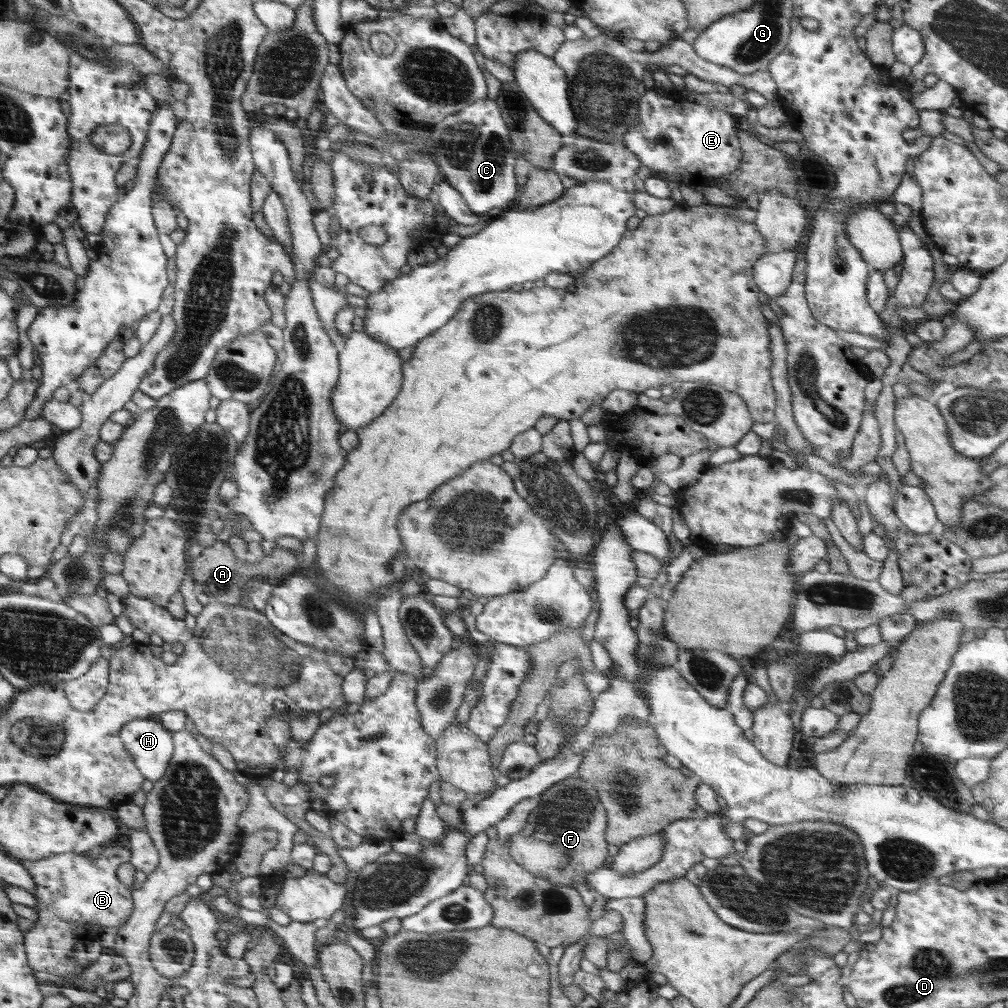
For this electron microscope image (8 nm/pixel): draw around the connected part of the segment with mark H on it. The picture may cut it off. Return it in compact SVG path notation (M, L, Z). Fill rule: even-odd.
M155 718L127 722L122 730L124 746L145 779L155 783L167 770L172 758L170 730Z

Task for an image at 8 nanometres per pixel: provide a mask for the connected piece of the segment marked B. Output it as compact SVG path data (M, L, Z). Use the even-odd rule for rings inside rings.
M124 840L113 843L112 846L102 848L97 852L96 858L86 858L84 854L64 853L56 856L44 858L42 860L22 860L19 861L28 871L32 881L34 881L34 897L37 905L37 920L34 928L27 931L25 938L27 947L28 963L34 970L38 972L46 972L58 976L78 975L82 973L82 966L78 966L78 962L70 960L72 948L75 944L79 944L81 940L88 941L98 940L98 936L106 930L106 928L119 928L131 918L134 911L134 890L127 888L117 877L116 871L119 866L124 863L131 862L130 848ZM75 928L85 930L86 934L82 934L75 938L73 935Z

